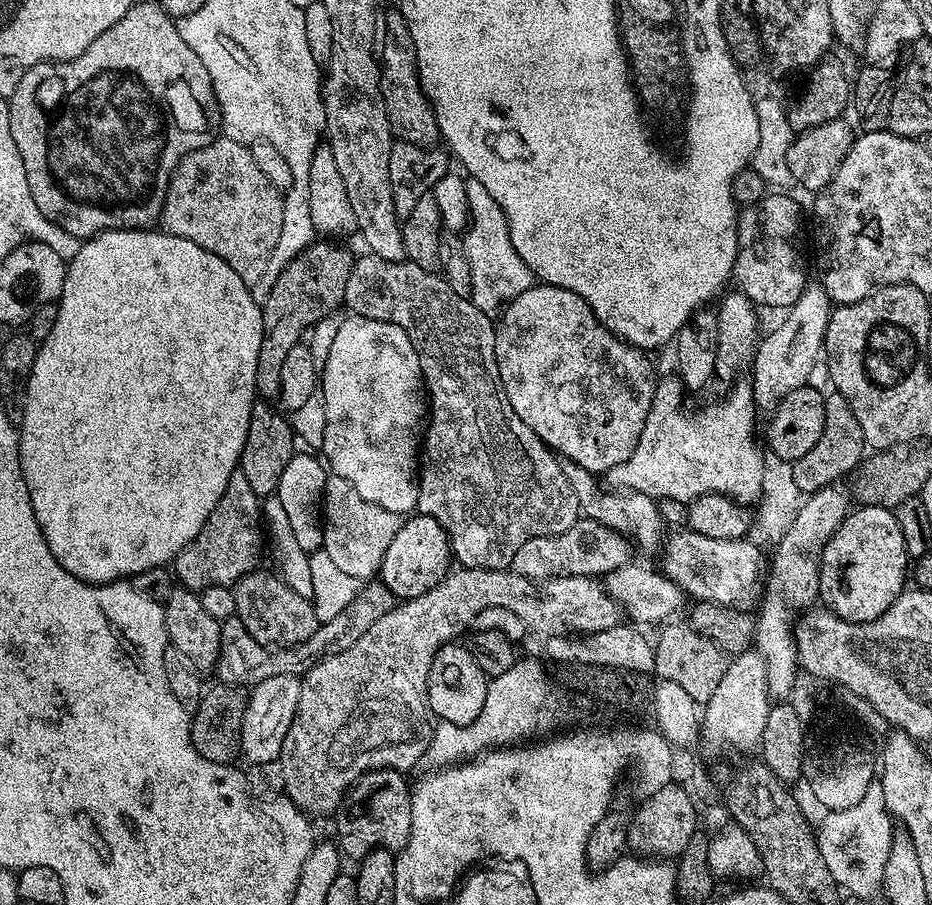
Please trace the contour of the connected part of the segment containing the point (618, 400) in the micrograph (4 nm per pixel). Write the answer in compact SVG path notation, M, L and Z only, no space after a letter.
M543 282L533 283L531 288L509 300L503 309L496 328L496 361L498 374L502 378L502 390L506 390L506 398L510 398L510 406L514 406L514 414L534 430L534 434L547 448L551 448L557 457L577 464L593 474L606 474L614 466L626 462L630 454L634 454L634 446L638 446L638 438L642 434L642 426L646 426L646 418L650 414L650 406L654 398L658 372L652 369L652 360L647 351L627 344L625 340L614 335L592 312L591 306L578 294L565 288Z

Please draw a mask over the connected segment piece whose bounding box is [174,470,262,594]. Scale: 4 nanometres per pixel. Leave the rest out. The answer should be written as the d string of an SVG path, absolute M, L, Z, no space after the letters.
M237 470L226 486L218 506L210 510L210 518L198 530L198 534L174 561L174 576L183 587L197 594L210 586L232 588L243 576L257 571L262 544L261 497L250 490L250 482Z

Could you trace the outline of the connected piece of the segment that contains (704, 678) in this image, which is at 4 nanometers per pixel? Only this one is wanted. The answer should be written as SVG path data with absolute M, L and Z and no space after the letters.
M676 622L665 623L659 629L660 637L654 640L655 675L661 680L669 680L675 685L682 686L697 705L703 706L707 704L710 694L714 694L718 682L722 682L722 674L726 674L728 669L729 657L717 644L694 631L691 623L672 623Z

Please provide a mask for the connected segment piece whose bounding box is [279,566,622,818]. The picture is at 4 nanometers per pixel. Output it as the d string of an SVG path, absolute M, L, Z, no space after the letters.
M460 566L449 571L448 575L440 583L435 584L433 588L429 588L426 594L413 596L411 599L405 599L403 602L397 603L388 613L383 614L382 618L378 618L374 622L374 626L370 626L348 650L344 650L342 653L334 653L332 656L325 656L323 660L317 661L315 666L302 676L300 681L301 697L298 698L297 713L294 714L293 721L290 723L290 730L286 733L285 741L282 742L282 750L279 756L282 774L286 774L284 791L287 799L292 801L292 805L312 818L328 815L331 817L341 807L342 797L360 776L376 769L392 769L404 774L408 772L407 768L414 767L416 763L419 765L432 741L434 727L434 717L428 705L428 675L430 674L432 659L436 657L436 651L441 644L459 637L456 635L463 630L464 624L470 622L472 624L484 610L494 606L502 606L503 609L512 610L514 614L518 614L519 618L522 618L528 630L533 633L534 631L542 632L541 634L564 634L569 630L575 630L580 634L592 633L609 630L615 624L621 623L622 620L620 605L616 603L616 599L605 590L599 579L590 576L555 576L549 580L531 580L525 576L520 576L517 572L499 568L465 568Z

